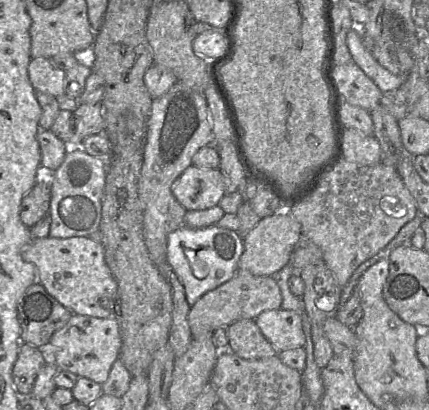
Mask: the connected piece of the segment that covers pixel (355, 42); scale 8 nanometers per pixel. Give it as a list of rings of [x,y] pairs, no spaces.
[[[354,26],[346,36],[346,45],[353,61],[368,76],[381,92],[398,89],[405,81],[404,75],[395,75],[380,65],[364,46],[359,34],[362,28]]]

